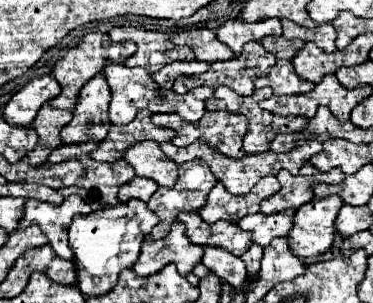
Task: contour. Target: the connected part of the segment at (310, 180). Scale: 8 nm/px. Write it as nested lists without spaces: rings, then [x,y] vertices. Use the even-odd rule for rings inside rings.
[[[306,161],[300,167],[298,175],[290,175],[288,171],[280,171],[276,177],[278,177],[282,189],[262,201],[260,211],[266,215],[278,213],[284,209],[298,209],[300,205],[314,199],[312,191],[314,191],[316,183],[340,183],[344,179],[344,173],[338,171],[338,167],[322,173]]]

